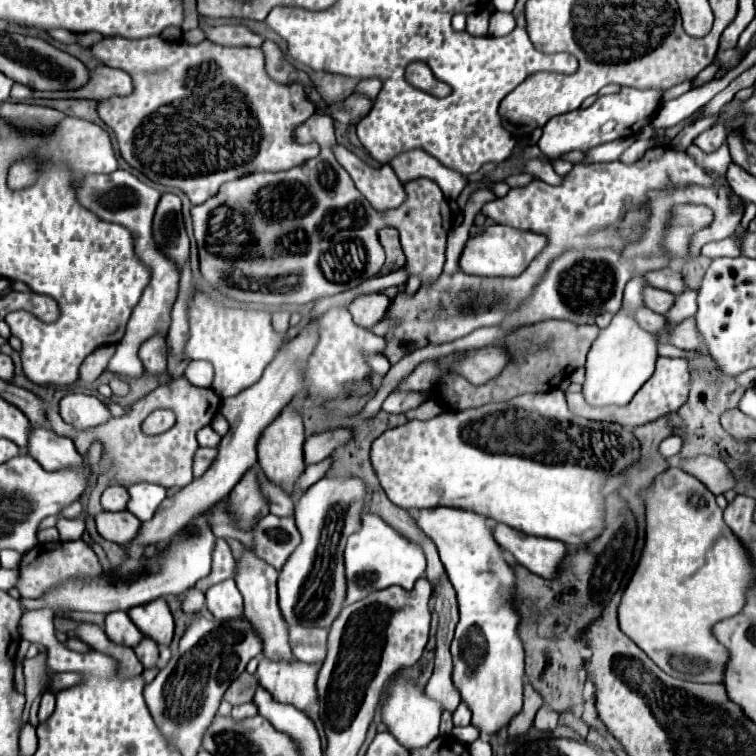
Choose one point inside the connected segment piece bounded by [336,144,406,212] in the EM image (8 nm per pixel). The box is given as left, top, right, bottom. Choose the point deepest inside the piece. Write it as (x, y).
(382, 189)

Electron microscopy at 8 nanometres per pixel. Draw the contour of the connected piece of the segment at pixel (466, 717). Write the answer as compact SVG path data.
M460 704L454 712L454 726L468 726L470 724L470 712L468 712L468 706L466 704Z

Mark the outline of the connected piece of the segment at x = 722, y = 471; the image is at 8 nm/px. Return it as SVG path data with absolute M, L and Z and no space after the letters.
M694 456L680 460L680 468L692 476L696 476L712 494L724 494L734 488L736 480L728 472L726 464L712 456Z

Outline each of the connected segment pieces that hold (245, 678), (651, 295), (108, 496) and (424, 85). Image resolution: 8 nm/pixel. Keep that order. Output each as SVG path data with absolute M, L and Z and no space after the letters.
M242 672L228 688L228 692L224 694L224 700L230 702L232 706L238 706L238 704L244 704L244 702L250 702L252 696L254 696L254 690L256 690L256 678L248 672Z
M644 288L644 306L650 308L656 314L666 314L666 310L670 310L670 306L674 304L674 294L666 292L666 290L658 290L658 288Z
M112 484L104 490L102 498L102 508L104 510L110 510L110 512L120 512L120 510L126 510L126 502L128 502L128 492L124 486L118 486L118 484Z
M412 62L412 64L408 64L408 68L406 68L406 80L412 86L416 86L416 88L428 92L428 94L434 94L434 96L448 96L452 92L452 88L448 84L436 80L436 76L432 74L432 70L424 62Z

